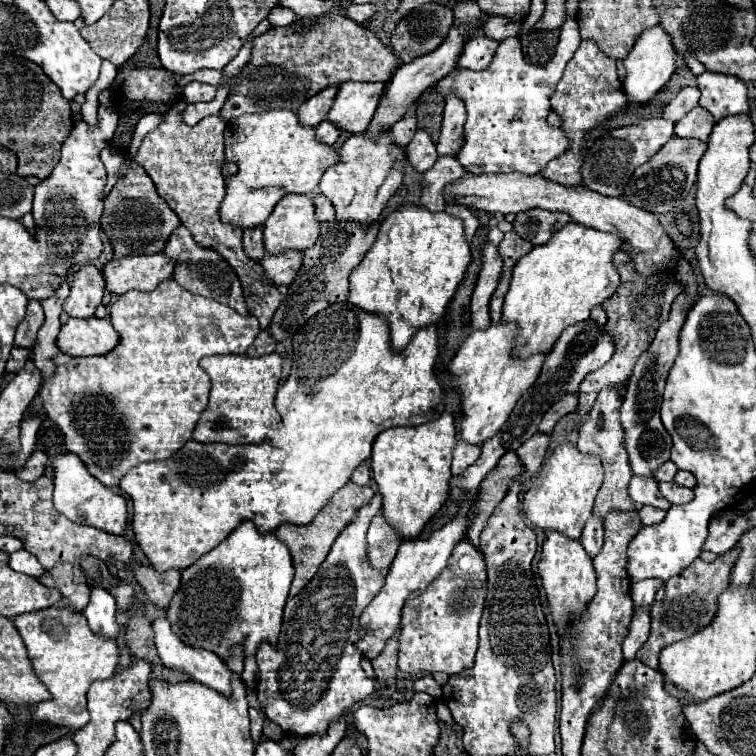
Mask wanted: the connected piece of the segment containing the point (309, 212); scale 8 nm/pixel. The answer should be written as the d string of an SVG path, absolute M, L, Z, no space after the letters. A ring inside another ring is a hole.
M288 194L284 196L264 224L264 248L270 254L286 250L312 248L320 236L320 224L314 216L310 196Z

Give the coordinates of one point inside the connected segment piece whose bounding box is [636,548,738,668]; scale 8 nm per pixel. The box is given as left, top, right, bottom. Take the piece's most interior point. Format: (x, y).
(691, 601)

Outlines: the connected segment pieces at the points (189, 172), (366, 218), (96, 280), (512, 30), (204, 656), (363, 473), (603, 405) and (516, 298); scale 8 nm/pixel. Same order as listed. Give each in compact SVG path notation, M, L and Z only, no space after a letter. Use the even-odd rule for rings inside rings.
M178 102L166 112L160 126L146 134L138 154L134 156L134 162L144 166L148 176L154 180L160 198L164 198L168 206L178 214L182 224L190 228L196 242L200 246L218 250L218 254L224 256L228 264L236 270L244 288L248 312L254 314L260 320L260 328L266 330L278 304L284 300L288 288L276 286L268 280L264 268L258 262L250 260L242 250L242 232L238 228L230 228L230 224L224 224L218 216L218 208L226 190L222 176L226 124L218 116L208 116L200 120L196 126L188 126L180 116L184 108L186 102Z
M386 130L376 138L366 138L358 134L350 136L340 146L338 156L340 162L324 172L318 188L334 204L338 220L356 222L362 228L368 228L370 224L378 222L384 206L388 204L392 194L402 186L406 150L396 148L390 130Z
M82 266L74 274L72 290L64 302L64 312L72 318L90 318L100 306L104 296L104 278L102 272L94 266Z
M492 16L492 18L484 24L482 32L484 32L488 38L494 38L494 40L500 42L500 40L504 40L504 38L518 36L520 30L522 30L522 22L524 22L524 20L514 22L514 20L506 20L506 16Z
M166 618L154 620L154 622L152 622L152 628L154 628L154 642L156 642L156 648L158 648L160 660L162 660L162 664L164 664L166 668L182 670L182 672L186 672L188 676L192 676L196 682L208 684L208 688L214 688L214 690L218 690L218 692L224 694L224 696L230 696L230 694L232 694L232 688L230 688L232 672L228 670L228 666L226 666L214 652L200 650L200 648L190 648L190 646L186 646L184 642L180 642L178 636L170 630L170 622L168 622Z
M364 462L364 464L360 464L356 470L354 470L354 474L352 474L352 478L350 478L354 484L360 484L360 486L368 486L368 482L370 482L370 466Z
M604 388L598 394L598 400L594 404L594 408L590 410L586 422L580 426L580 440L578 440L578 450L582 454L590 454L600 458L602 466L604 466L604 484L596 496L596 504L594 504L594 512L600 520L604 520L604 516L612 510L618 512L632 512L636 508L634 500L630 500L628 494L628 484L632 478L630 466L628 466L628 454L624 448L624 430L620 424L620 406L624 400L624 388Z
M568 222L562 230L554 232L550 242L536 246L518 260L502 308L502 322L518 324L514 358L548 354L566 326L588 320L590 310L616 292L620 276L612 264L612 256L620 250L620 244L622 240L616 234Z

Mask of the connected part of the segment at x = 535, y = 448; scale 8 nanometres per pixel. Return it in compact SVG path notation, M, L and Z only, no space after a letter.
M536 432L530 440L526 440L516 452L524 464L524 474L518 476L516 480L518 482L528 482L542 466L542 460L544 460L544 454L550 446L550 434L540 434Z

